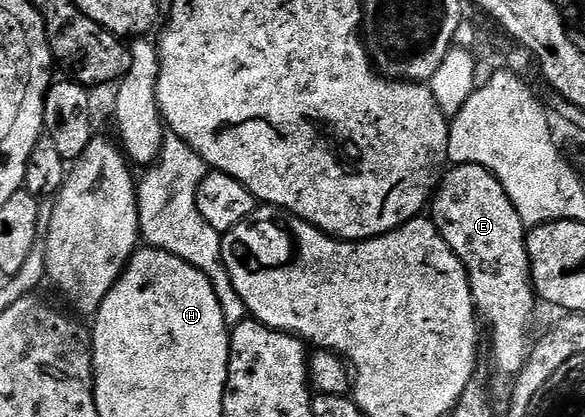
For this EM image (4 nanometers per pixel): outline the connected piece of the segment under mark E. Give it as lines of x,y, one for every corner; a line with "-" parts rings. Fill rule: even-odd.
478,164
453,165
445,173
431,199
430,217
446,244
450,244
450,248
460,257
461,264
468,269
472,298
476,301
483,321
485,318
492,329
492,358
496,361
497,368
504,374
518,375
532,354
532,321
536,318
536,304
538,305
538,297
532,284
532,266
528,258
528,235
524,221
518,216
510,196
506,196
500,181

